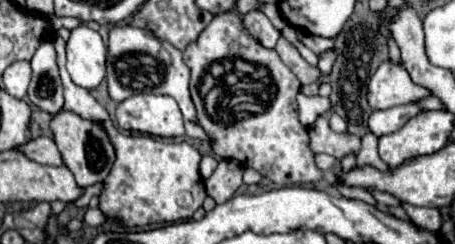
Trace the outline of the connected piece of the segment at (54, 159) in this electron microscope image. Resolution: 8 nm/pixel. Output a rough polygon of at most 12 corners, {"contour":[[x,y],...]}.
{"contour":[[47,136],[17,146],[29,160],[63,164],[57,144]]}

